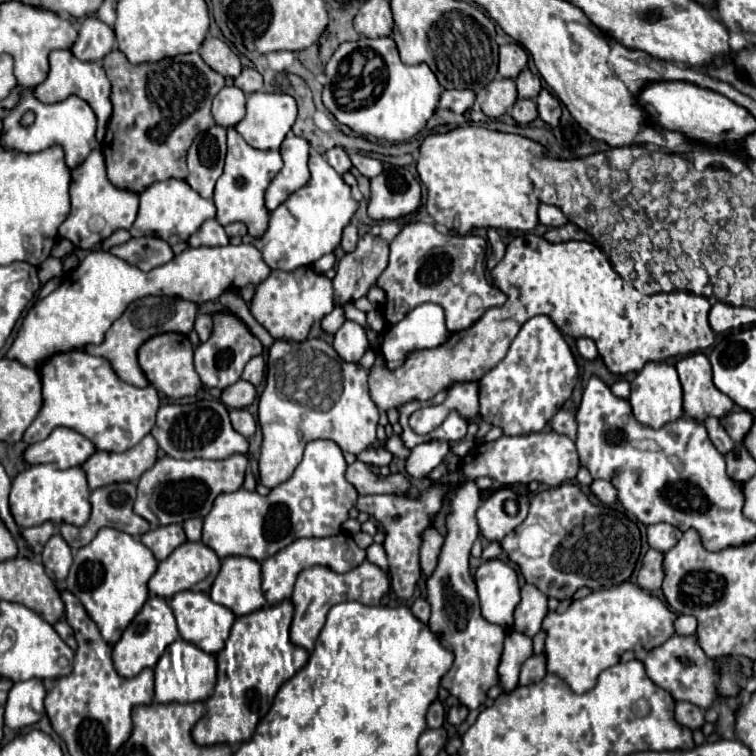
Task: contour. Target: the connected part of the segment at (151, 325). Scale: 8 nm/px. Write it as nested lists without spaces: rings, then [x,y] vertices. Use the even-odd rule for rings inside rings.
[[[143,297],[133,301],[125,313],[109,327],[105,341],[101,345],[87,345],[87,353],[95,357],[105,357],[113,371],[119,375],[129,385],[135,387],[147,387],[149,381],[145,375],[141,375],[141,367],[137,363],[137,349],[151,337],[161,335],[161,333],[191,333],[193,323],[197,317],[197,303],[181,299],[181,297]]]

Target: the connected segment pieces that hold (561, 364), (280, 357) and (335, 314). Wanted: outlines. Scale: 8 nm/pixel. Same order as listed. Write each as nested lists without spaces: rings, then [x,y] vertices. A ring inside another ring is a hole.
[[[535,315],[521,327],[521,331],[513,339],[505,359],[479,381],[479,405],[481,405],[479,415],[485,423],[499,427],[503,431],[503,435],[537,433],[547,427],[549,419],[571,397],[575,383],[577,383],[577,363],[575,363],[575,357],[573,357],[569,345],[565,343],[561,331],[547,315]]]
[[[275,339],[267,357],[267,383],[259,397],[259,425],[263,431],[263,445],[259,457],[259,481],[273,489],[287,481],[295,467],[301,463],[303,447],[313,439],[331,439],[343,451],[353,455],[365,451],[375,441],[379,411],[369,397],[367,371],[359,363],[347,363],[337,357],[331,345],[323,339],[305,339],[301,343]]]
[[[335,307],[329,315],[325,315],[325,317],[323,317],[321,327],[323,327],[323,331],[325,331],[325,333],[333,335],[333,333],[337,333],[337,329],[339,329],[343,323],[345,323],[345,313],[343,313],[343,307]]]

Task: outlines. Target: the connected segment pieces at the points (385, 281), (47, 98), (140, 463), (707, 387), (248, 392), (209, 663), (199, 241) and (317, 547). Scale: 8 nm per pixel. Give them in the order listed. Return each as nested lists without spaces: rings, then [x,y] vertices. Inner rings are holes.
[[[415,221],[401,229],[389,249],[389,265],[377,279],[387,297],[381,313],[389,325],[399,323],[411,309],[429,301],[445,309],[447,329],[457,333],[469,329],[489,307],[501,307],[507,301],[485,277],[485,239],[477,235],[443,235],[433,225]],[[471,293],[477,293],[477,301],[473,299],[473,303],[469,301]]]
[[[51,51],[49,53],[49,75],[47,79],[35,87],[35,97],[43,103],[59,103],[65,101],[69,95],[77,95],[81,99],[85,99],[91,109],[97,115],[97,139],[99,143],[105,137],[105,129],[107,129],[107,121],[111,117],[111,83],[101,67],[101,63],[87,63],[87,61],[79,61],[75,59],[75,55],[71,51]]]
[[[147,435],[135,447],[121,453],[97,451],[95,455],[91,455],[91,459],[87,459],[87,463],[83,463],[89,487],[97,489],[121,481],[135,483],[147,469],[155,465],[157,451],[159,447],[153,435]]]
[[[691,353],[677,363],[683,387],[685,415],[703,421],[705,417],[725,417],[733,401],[713,385],[711,363],[703,353]]]
[[[243,379],[235,381],[233,385],[223,389],[223,397],[221,401],[229,407],[229,409],[243,409],[249,407],[255,401],[255,387]]]
[[[179,639],[159,659],[154,667],[154,698],[155,703],[193,703],[205,701],[213,695],[215,681],[217,681],[217,663],[215,657],[201,651],[199,647]]]
[[[209,219],[201,225],[201,229],[191,235],[191,239],[187,241],[191,247],[223,247],[227,245],[227,235],[223,231],[223,227],[215,221],[215,219]]]
[[[339,533],[339,535],[323,537],[323,539],[295,539],[291,545],[287,545],[285,549],[281,549],[279,553],[275,553],[273,557],[269,557],[261,563],[261,567],[263,567],[263,593],[265,593],[269,605],[281,603],[283,599],[291,597],[295,579],[303,569],[313,567],[313,565],[323,565],[335,573],[347,573],[347,571],[355,569],[359,563],[363,563],[363,559],[365,559],[365,551],[355,545],[351,535]]]

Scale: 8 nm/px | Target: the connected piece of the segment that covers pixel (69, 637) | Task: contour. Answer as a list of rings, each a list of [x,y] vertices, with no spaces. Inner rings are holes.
[[[59,621],[59,623],[55,623],[55,631],[59,633],[59,637],[67,643],[67,645],[71,645],[73,649],[75,649],[75,641],[73,641],[73,631],[71,631],[71,627],[67,625],[67,621]]]

